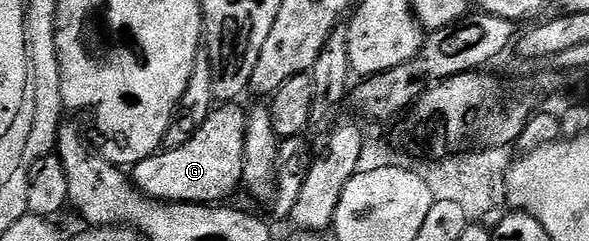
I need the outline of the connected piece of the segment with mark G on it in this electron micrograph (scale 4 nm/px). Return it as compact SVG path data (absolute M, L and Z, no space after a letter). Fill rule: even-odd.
M236 104L217 105L182 148L151 154L131 167L131 181L157 202L220 204L228 200L236 189L241 189L244 181L242 160L248 120L245 111L238 107Z

